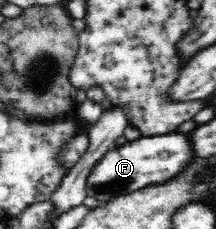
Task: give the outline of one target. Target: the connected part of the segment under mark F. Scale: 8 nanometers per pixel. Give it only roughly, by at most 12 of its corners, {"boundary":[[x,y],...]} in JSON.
{"boundary":[[190,133],[128,141],[87,178],[102,204],[177,177],[197,157]]}

